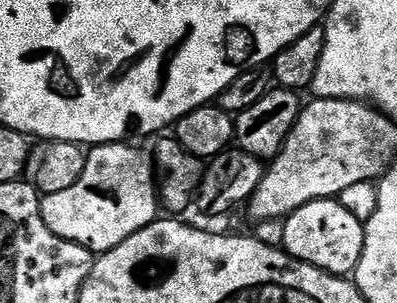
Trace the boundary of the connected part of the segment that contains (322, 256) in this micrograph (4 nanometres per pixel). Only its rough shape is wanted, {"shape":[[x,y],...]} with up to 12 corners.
{"shape":[[338,198],[285,217],[281,247],[349,277],[366,229]]}

